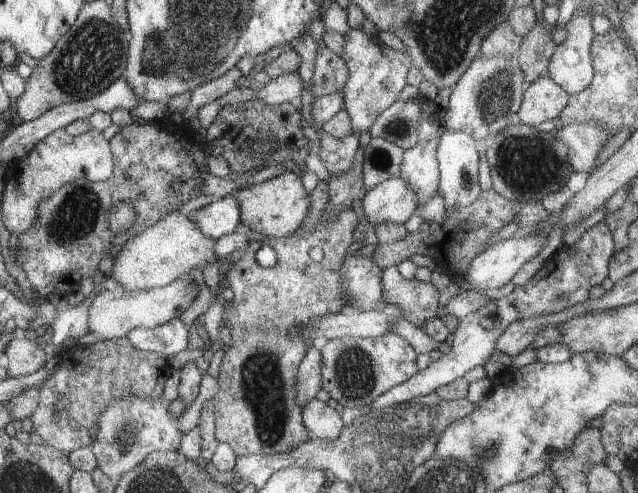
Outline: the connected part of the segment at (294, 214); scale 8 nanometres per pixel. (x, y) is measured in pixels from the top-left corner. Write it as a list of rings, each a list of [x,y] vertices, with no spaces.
[[[291,171],[262,183],[249,183],[245,188],[241,187],[234,196],[239,201],[244,225],[273,238],[297,235],[297,231],[305,227],[305,219],[309,219],[310,211],[313,211],[313,195],[309,195],[305,179]]]

